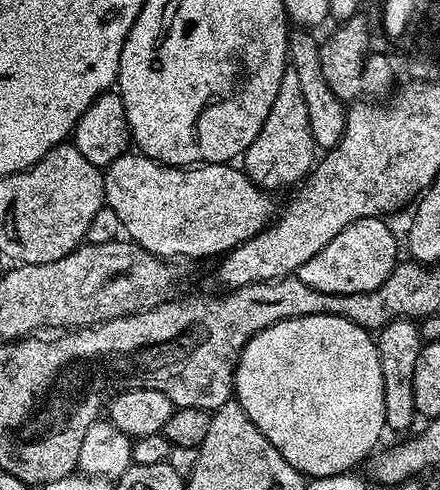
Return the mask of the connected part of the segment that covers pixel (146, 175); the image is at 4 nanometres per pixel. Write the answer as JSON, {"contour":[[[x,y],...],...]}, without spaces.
{"contour":[[[128,152],[117,156],[113,164],[109,164],[103,170],[103,183],[105,184],[105,206],[117,212],[117,217],[122,226],[122,233],[130,241],[134,242],[140,250],[148,250],[158,258],[168,260],[192,260],[191,258],[211,258],[222,256],[235,246],[240,246],[253,236],[257,236],[272,221],[276,213],[277,206],[271,203],[272,195],[257,185],[252,178],[247,175],[238,165],[224,164],[222,162],[212,162],[210,164],[200,164],[197,166],[166,166],[164,162],[155,162],[152,158],[146,158],[144,154],[138,152]]]}

